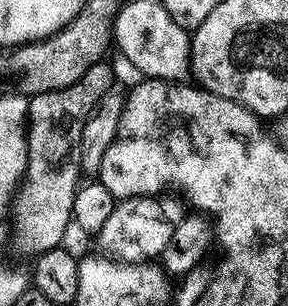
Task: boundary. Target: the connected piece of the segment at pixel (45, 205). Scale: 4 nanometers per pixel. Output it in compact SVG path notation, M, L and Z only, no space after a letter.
M105 60L98 61L88 67L88 71L84 71L76 83L29 98L30 110L26 113L26 175L20 187L22 195L18 199L18 225L34 251L59 248L65 242L62 240L66 237L66 228L71 228L74 215L72 202L80 184L80 169L77 164L70 165L70 156L79 152L84 123L88 123L102 96L115 84L114 73L106 64Z

